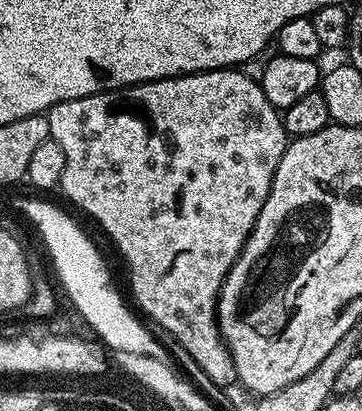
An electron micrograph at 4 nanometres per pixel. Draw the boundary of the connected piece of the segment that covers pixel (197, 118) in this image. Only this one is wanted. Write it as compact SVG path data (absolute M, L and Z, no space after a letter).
M241 69L200 71L194 75L176 75L150 83L136 83L134 87L120 87L117 91L104 91L91 97L79 97L75 101L63 101L47 112L49 137L55 140L59 149L63 149L60 194L65 194L79 210L86 211L109 234L110 241L117 246L129 270L129 287L133 290L134 299L132 302L141 306L140 314L146 320L163 325L163 329L167 329L167 333L171 333L171 337L175 337L175 341L179 341L179 345L191 353L195 365L199 365L199 369L203 369L203 373L207 373L215 385L226 389L237 383L237 374L231 353L225 348L225 340L217 327L217 300L227 273L235 265L251 229L255 229L255 221L259 221L259 212L263 210L263 201L267 201L267 193L271 193L275 169L279 169L279 161L287 146L281 116L282 112L273 107L271 101L267 101L260 82L247 77Z

